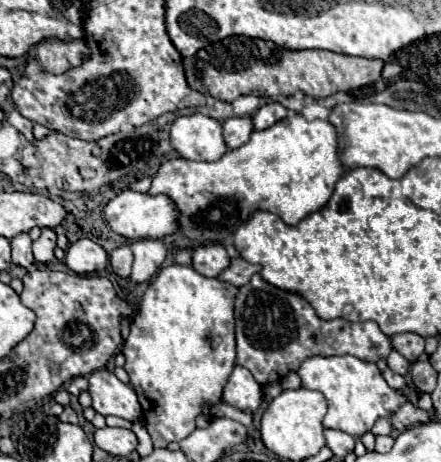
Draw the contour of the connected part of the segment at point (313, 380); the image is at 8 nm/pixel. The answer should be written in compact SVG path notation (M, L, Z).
M341 355L341 357L309 357L303 361L303 365L297 369L301 383L305 389L321 391L327 399L327 415L323 419L323 427L345 431L353 437L361 437L367 433L379 417L389 417L389 413L395 413L407 399L403 391L391 389L385 379L381 377L381 371L375 363L361 361L353 355Z

